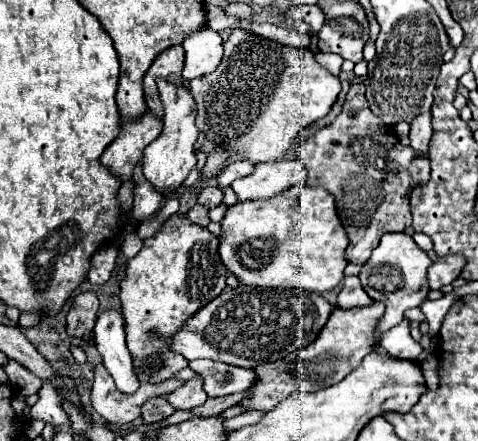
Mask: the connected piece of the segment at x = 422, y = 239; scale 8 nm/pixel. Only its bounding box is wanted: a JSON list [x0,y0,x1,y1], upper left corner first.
[413,233,437,261]

